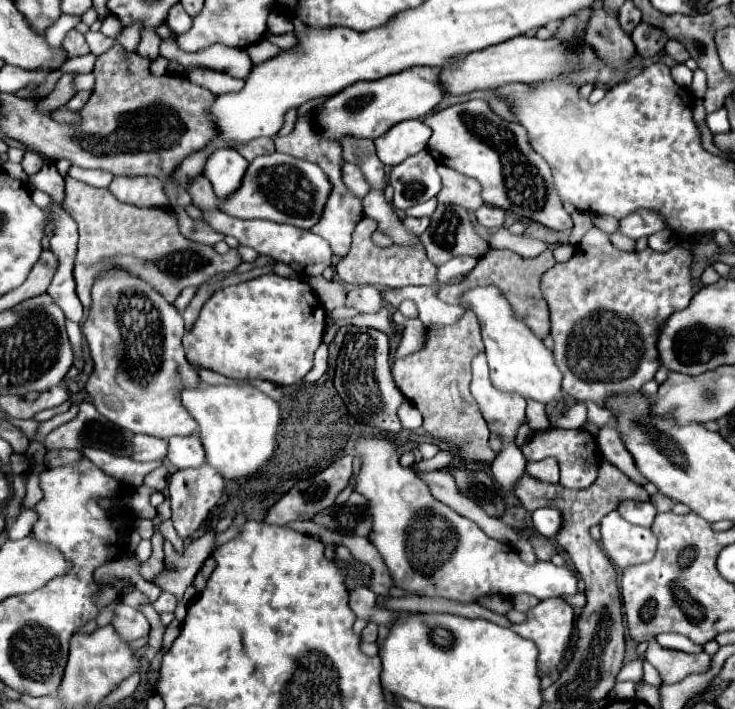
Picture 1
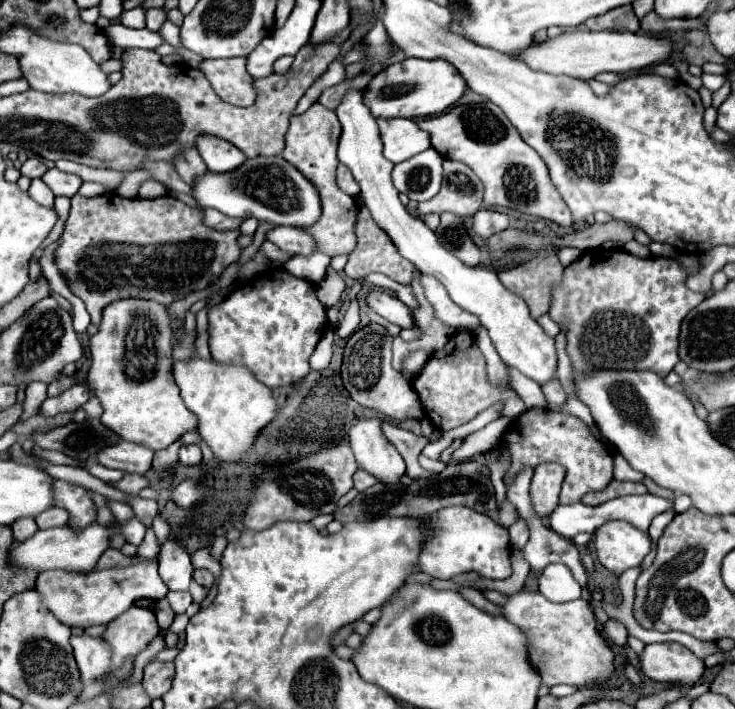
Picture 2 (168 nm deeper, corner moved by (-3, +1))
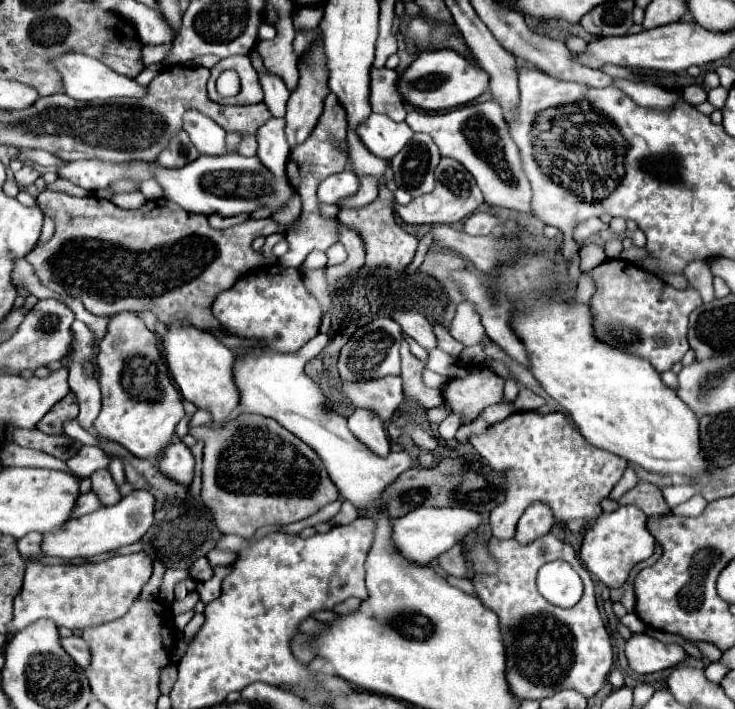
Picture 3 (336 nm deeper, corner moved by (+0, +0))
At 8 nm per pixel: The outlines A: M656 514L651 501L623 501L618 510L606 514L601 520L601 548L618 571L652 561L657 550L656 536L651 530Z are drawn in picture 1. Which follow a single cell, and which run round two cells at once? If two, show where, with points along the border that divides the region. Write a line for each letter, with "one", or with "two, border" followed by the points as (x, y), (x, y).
A: two, border (618, 510), (625, 520), (650, 528)

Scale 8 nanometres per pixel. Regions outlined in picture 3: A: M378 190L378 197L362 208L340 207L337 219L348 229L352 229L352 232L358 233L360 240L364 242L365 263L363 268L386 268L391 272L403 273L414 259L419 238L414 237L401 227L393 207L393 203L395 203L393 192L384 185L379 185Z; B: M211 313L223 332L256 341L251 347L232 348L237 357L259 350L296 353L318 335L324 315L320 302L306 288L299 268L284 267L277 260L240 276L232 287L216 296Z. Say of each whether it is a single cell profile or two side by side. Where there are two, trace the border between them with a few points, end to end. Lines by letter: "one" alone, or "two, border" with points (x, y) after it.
A: one
B: one

